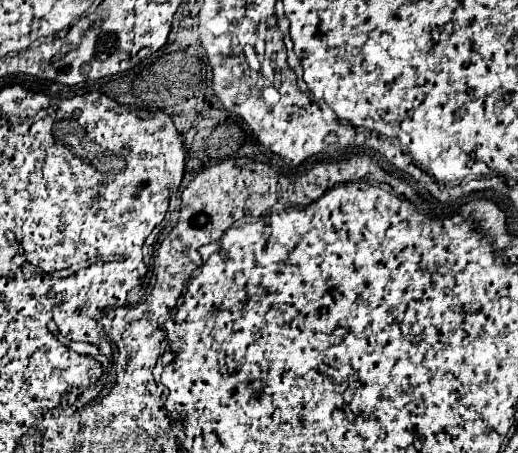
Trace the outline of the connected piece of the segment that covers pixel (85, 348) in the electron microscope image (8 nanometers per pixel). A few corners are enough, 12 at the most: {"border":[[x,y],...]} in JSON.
{"border":[[62,335],[57,337],[76,353],[101,356],[89,343],[72,341]]}

